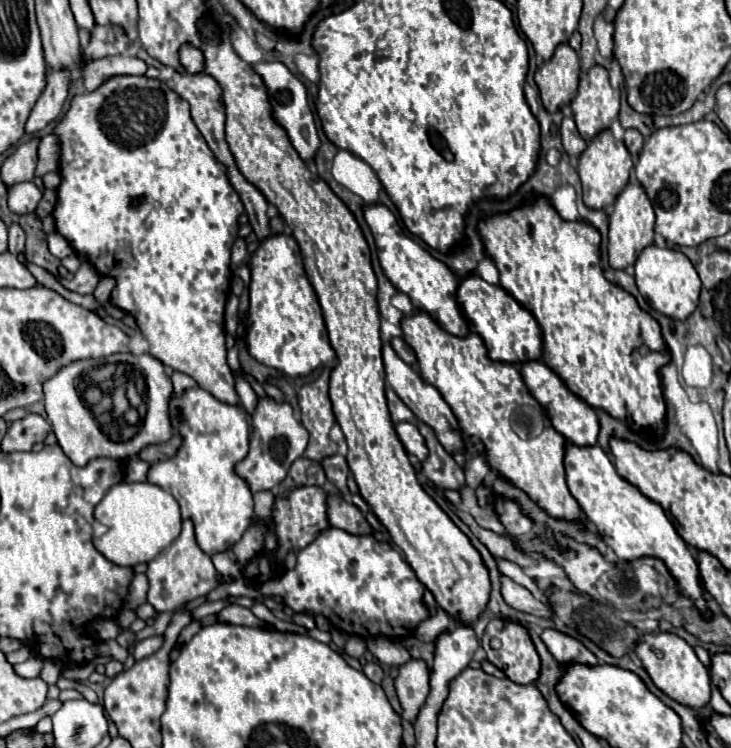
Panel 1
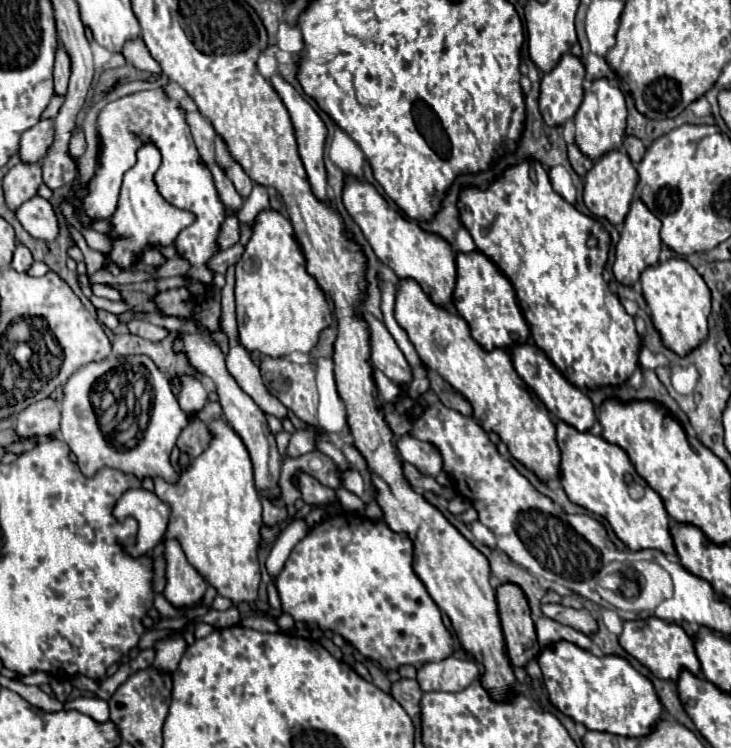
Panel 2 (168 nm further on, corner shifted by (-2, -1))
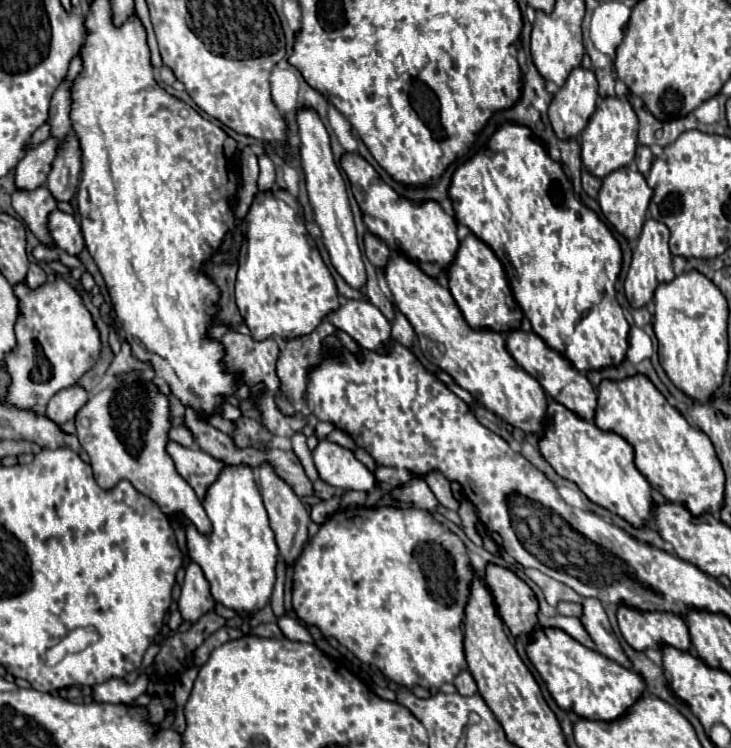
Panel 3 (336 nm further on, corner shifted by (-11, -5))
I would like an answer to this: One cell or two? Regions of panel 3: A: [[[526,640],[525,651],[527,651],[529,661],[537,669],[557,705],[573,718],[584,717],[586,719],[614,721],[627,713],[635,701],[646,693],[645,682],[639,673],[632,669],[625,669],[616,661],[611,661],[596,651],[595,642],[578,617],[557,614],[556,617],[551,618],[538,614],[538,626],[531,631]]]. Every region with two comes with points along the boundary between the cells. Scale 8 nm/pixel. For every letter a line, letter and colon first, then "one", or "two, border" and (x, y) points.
A: two, border (538, 626), (562, 628), (582, 644), (595, 650)

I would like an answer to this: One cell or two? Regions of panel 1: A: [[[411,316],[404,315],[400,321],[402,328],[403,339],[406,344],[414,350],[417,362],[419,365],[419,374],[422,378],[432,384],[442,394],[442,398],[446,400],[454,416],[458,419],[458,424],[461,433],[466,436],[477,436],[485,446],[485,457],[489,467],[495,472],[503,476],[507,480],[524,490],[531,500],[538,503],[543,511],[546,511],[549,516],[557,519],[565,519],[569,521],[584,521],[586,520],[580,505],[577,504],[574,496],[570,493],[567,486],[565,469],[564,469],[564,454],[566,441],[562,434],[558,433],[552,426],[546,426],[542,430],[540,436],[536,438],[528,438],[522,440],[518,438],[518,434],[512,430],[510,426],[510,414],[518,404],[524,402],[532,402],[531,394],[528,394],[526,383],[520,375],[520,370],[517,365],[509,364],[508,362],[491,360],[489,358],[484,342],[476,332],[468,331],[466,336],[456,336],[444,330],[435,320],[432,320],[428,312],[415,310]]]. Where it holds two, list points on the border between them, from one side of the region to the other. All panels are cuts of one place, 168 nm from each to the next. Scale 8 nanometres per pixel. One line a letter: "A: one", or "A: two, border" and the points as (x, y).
A: one

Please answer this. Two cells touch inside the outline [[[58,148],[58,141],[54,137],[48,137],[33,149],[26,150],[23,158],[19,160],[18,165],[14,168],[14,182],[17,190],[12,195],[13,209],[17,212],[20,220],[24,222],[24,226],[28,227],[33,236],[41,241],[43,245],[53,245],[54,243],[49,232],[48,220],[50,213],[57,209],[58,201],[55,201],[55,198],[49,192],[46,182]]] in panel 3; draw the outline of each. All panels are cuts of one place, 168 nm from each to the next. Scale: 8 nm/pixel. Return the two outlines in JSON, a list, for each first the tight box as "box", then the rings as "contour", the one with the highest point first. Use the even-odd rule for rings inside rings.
[{"box":[14,137,58,191],"contour":[[[48,137],[33,149],[26,150],[14,168],[17,190],[34,191],[38,187],[46,186],[58,148],[58,141],[54,137]]]},{"box":[12,186,57,245],"contour":[[[46,186],[34,191],[15,190],[12,195],[12,206],[24,226],[28,227],[33,236],[43,245],[53,245],[48,220],[52,211],[57,209],[57,202]]]}]

